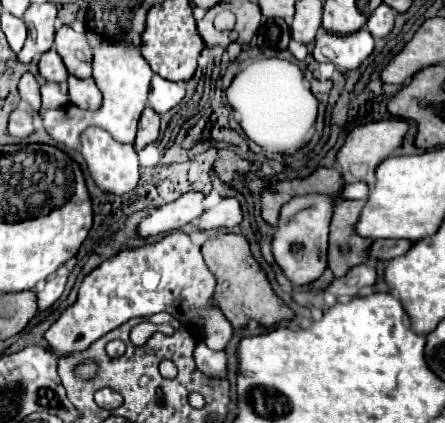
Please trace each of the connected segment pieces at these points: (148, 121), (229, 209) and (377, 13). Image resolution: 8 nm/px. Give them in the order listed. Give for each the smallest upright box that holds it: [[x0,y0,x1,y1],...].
[[136,108,160,150],[194,198,242,232],[366,4,396,38]]

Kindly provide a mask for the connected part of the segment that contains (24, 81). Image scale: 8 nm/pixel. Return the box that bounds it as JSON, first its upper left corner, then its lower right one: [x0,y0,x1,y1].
[18,72,42,114]

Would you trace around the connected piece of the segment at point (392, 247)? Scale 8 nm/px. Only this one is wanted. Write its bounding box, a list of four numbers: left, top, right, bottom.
[368,240,412,260]

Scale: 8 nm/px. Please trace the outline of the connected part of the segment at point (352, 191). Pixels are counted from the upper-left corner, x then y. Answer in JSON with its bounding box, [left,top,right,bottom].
[338,184,368,200]

